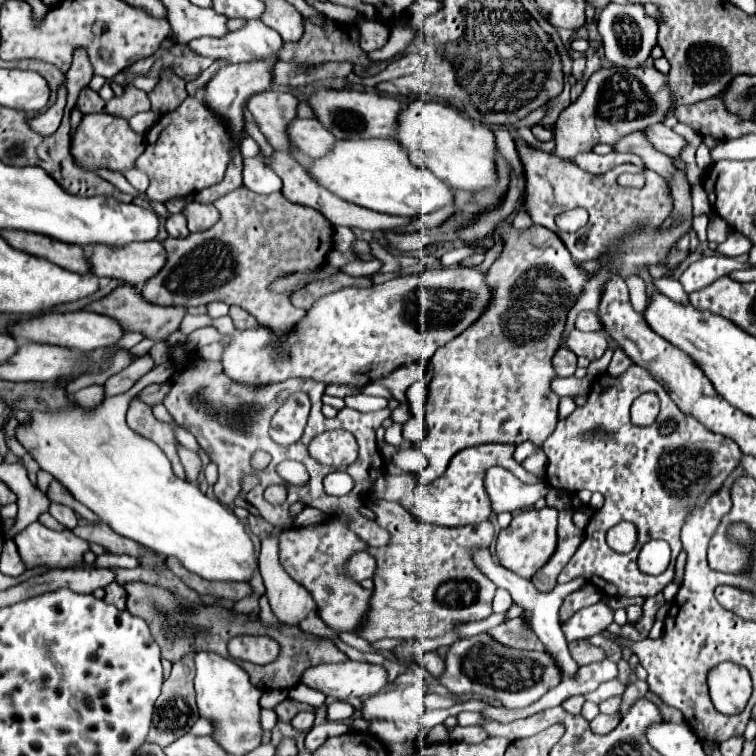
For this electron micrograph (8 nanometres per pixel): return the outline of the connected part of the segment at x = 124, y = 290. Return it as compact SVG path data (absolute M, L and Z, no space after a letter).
M122 284L118 286L114 292L110 292L106 298L98 300L98 302L92 302L90 306L86 306L86 310L90 312L98 312L98 314L104 314L104 316L110 316L114 318L126 332L132 332L132 330L138 330L142 332L146 338L152 338L154 342L164 342L164 338L178 330L180 328L180 322L186 314L186 308L180 308L180 306L156 306L156 304L150 304L146 302L132 286L128 284Z

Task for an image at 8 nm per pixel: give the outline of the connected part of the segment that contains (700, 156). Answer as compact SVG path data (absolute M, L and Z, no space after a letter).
M698 146L698 152L696 152L696 162L698 162L698 168L702 170L702 172L708 172L712 166L714 166L714 160L712 160L712 156L710 156L710 150L706 148L706 146Z

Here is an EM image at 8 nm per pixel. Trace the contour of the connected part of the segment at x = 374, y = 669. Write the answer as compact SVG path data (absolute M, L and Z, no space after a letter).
M348 660L344 664L314 666L306 670L302 682L336 700L348 700L374 696L384 690L388 686L388 672L384 666Z

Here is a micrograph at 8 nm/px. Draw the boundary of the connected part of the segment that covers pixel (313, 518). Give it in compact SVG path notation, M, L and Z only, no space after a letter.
M306 506L306 508L296 516L294 524L298 524L298 526L312 526L312 522L316 524L316 522L320 522L322 518L326 518L326 514L324 514L324 512L320 512L320 510L316 510L316 508Z

